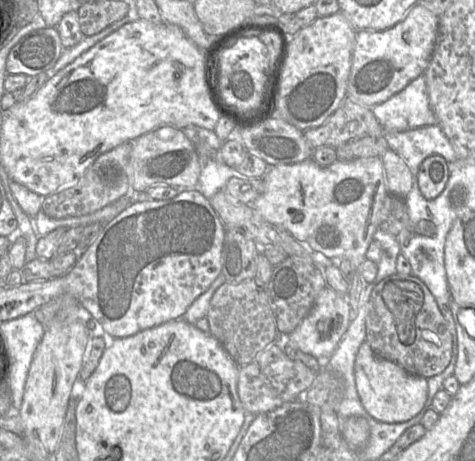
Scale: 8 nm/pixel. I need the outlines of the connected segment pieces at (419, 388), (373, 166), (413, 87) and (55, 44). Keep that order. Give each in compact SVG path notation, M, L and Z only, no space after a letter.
M364 341L354 363L355 385L361 404L374 419L398 423L413 418L425 405L428 395L427 379L411 374L397 363L377 356Z
M381 157L336 160L329 166L320 166L312 159L274 165L263 175L263 181L264 191L252 203L263 219L283 228L299 242L307 243L312 250L321 252L333 260L333 263L347 259L355 271L359 271L372 237L380 228L380 210L389 193Z
M423 74L412 80L403 90L371 109L386 132L437 124L430 108Z
M45 27L23 37L9 52L7 74L35 76L52 68L64 47L56 27Z

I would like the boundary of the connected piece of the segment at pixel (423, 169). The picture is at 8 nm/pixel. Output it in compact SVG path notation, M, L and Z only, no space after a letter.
M440 155L425 158L418 168L418 187L424 198L431 200L439 196L449 179L449 163Z

